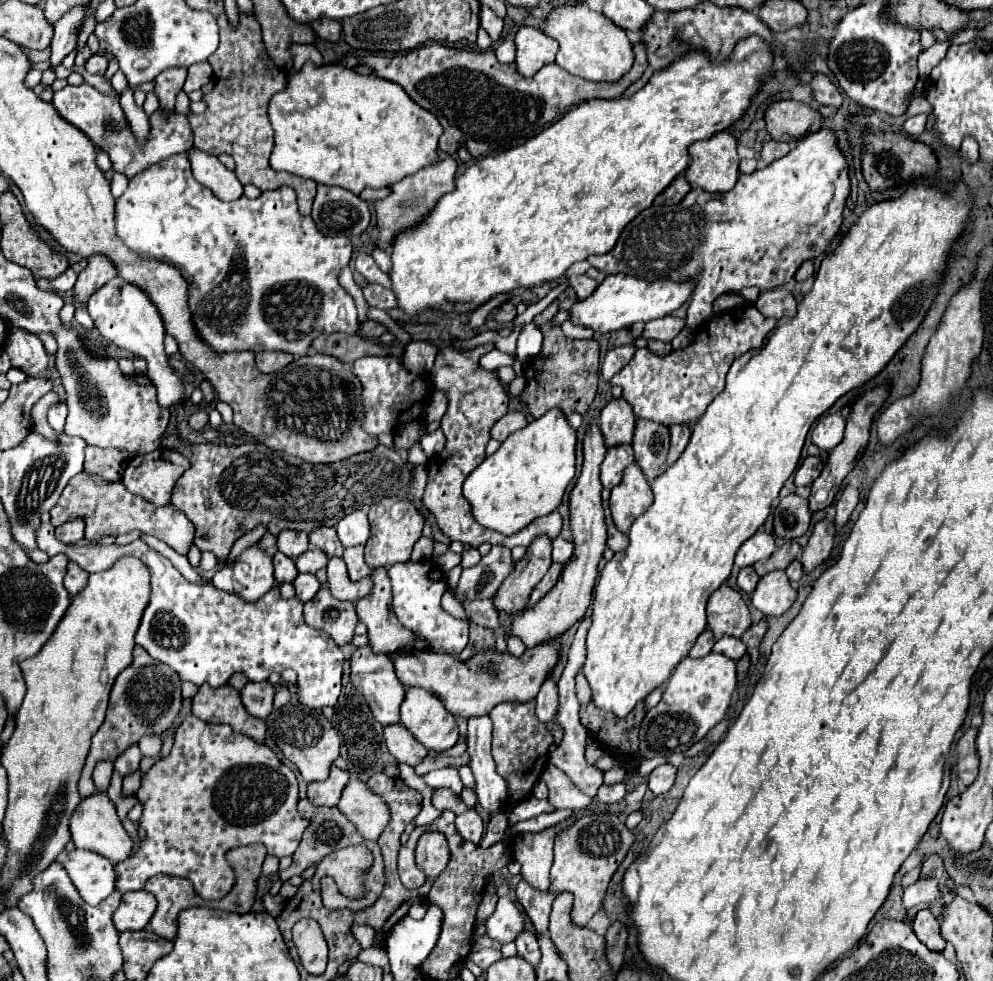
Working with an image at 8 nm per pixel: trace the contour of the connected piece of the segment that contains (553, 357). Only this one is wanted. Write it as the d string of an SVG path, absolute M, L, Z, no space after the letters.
M553 301L545 311L541 311L533 321L543 333L543 347L539 355L531 357L525 363L527 385L519 395L519 401L527 405L527 411L533 419L541 417L553 407L559 407L563 415L585 413L597 393L599 377L599 343L595 339L569 339L563 335L560 325L552 323L559 311L559 303Z

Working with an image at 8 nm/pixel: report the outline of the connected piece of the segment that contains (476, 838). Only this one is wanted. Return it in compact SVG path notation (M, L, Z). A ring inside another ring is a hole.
M469 809L465 811L463 815L457 815L455 817L455 827L459 829L459 833L471 841L471 843L479 843L481 837L483 837L483 821L479 817L479 813L475 809Z

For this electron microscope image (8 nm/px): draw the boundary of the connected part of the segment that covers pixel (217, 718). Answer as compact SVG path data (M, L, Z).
M201 685L193 697L193 715L201 721L227 723L235 733L243 733L257 743L265 741L265 721L247 713L239 691L235 691L231 685L223 685L219 689Z

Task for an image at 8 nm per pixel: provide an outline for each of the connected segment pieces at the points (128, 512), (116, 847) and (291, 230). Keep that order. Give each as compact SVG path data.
M81 471L67 483L57 505L51 509L53 527L58 527L69 519L79 519L79 517L87 523L87 529L85 529L87 541L99 541L99 539L103 539L103 535L123 535L133 529L141 529L147 535L153 535L153 537L165 541L171 549L179 551L183 555L187 555L187 549L193 543L195 529L183 511L175 509L173 505L155 507L153 503L145 501L143 497L127 493L127 489L121 481L107 483L103 477L91 475L87 471Z
M95 793L79 803L79 809L71 817L71 837L77 849L93 851L101 857L107 857L111 863L121 863L133 853L133 839L123 829L115 803L107 797L107 793Z
M177 153L167 157L163 163L153 165L151 169L145 169L143 173L135 175L129 181L129 189L117 199L117 233L121 237L121 241L127 243L127 247L135 253L145 253L155 257L157 261L169 263L173 267L177 267L183 277L189 281L189 297L191 297L191 319L193 325L197 329L197 335L201 341L205 341L215 353L231 353L231 351L283 351L283 353L291 353L295 357L303 357L309 355L309 347L313 343L313 339L321 333L355 333L359 328L359 320L357 307L353 297L339 285L337 275L339 271L349 265L349 239L347 237L327 237L323 233L319 233L317 225L313 223L311 217L303 217L297 209L297 201L295 201L295 191L287 189L287 187L279 187L273 191L265 191L261 197L257 199L247 199L241 197L237 201L225 203L221 199L217 199L211 189L207 189L205 185L201 185L199 181L195 181L193 173L191 173L191 163L187 153Z

